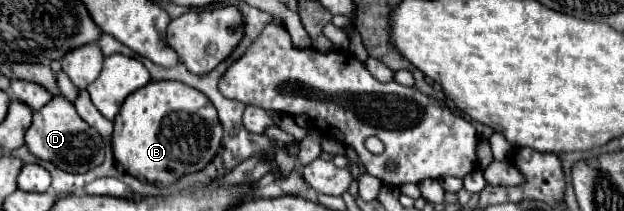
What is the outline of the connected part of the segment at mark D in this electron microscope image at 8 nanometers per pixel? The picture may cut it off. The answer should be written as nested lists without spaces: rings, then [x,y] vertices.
[[[56,95],[40,111],[34,111],[34,121],[26,131],[26,147],[38,159],[52,161],[62,171],[68,173],[86,173],[104,161],[104,141],[80,115],[74,111],[74,105],[64,97]]]

